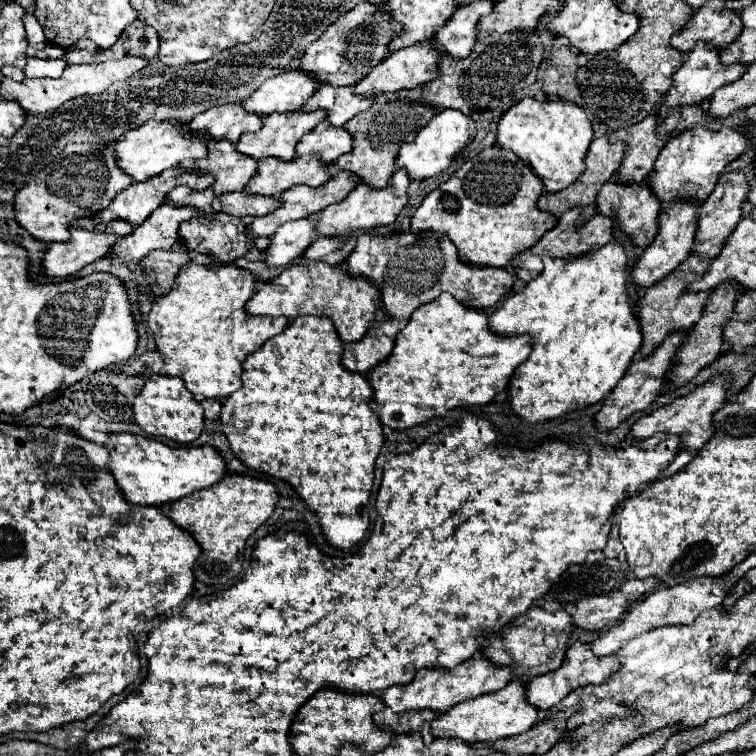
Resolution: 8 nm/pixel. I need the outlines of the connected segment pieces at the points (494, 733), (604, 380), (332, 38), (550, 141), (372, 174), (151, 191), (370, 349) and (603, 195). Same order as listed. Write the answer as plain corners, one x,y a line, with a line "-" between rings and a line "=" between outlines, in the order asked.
518,678
512,680
504,690
492,692
492,694
482,694
474,698
472,702
460,702
460,706
440,714
432,722
432,734
436,738
460,738
464,742
494,742
498,738
508,738
522,734
524,730
530,730
536,722
540,710
532,706
526,698
526,684
=
620,240
588,252
578,258
548,258
544,270
526,284
522,292
508,296
490,316
490,328
496,334
528,334
534,340
530,358
520,364
510,380
510,402
514,412
528,424
558,418
568,410
600,402
616,382
626,374
636,352
642,346
640,320
628,296
628,256
=
360,2
356,8
342,14
316,42
312,42
304,50
302,66
300,70
310,72
320,82
326,82
330,86
348,86
356,84
364,78
364,74
380,64
388,50
394,36
402,34
402,26
384,10
384,4
370,4
=
522,98
508,108
498,124
498,144
518,154
538,178
544,182
546,192
558,192
568,188
584,172
584,156
594,138
592,124
574,102
568,100
536,100
=
420,86
412,90
386,92
382,96
376,96
374,104
364,114
358,114
356,118
344,124
344,128
348,128
348,132
354,134
354,148
350,154
340,156
336,162
328,166
330,176
336,174
336,170
348,170
358,174
370,186
384,188
396,170
396,156
400,146
404,142
412,142
416,134
420,132
420,128
424,128
434,114
436,110
424,98
424,92
=
180,166
178,168
172,168
172,170
166,170
166,172
150,178
148,182
136,182
130,188
126,188
124,192
120,192
112,200
112,204
108,208
100,210
92,220
96,224
104,224
104,222
112,222
112,220
126,220
126,222
132,222
132,224
140,224
140,222
144,222
144,218
148,218
148,214
152,214
154,210
158,210
162,206
162,202
166,200
168,192
174,190
176,186
180,186
180,184
186,184
190,188
198,188
198,190
202,188
204,190
204,188
210,188
214,184
214,178
210,178
208,174
198,174
198,172
182,170
=
366,334
358,342
344,344
342,362
348,370
366,374
368,370
376,368
380,360
386,360
388,354
392,352
392,348
394,348
394,338
392,336
=
610,180
602,186
600,194
598,194
598,210
604,216
612,216
618,220
618,228
622,228
636,246
646,248
658,234
658,214
660,214
660,198
652,192
650,184
644,182
628,182
628,184
620,184
616,180

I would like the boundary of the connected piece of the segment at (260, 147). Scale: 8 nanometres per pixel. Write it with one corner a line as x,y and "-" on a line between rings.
324,110
316,112
276,112
264,118
260,132
246,132
238,140
238,150
252,158
282,158
292,160
300,138
326,118

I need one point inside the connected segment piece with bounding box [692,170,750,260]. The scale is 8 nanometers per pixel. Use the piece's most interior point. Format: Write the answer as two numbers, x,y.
717,218

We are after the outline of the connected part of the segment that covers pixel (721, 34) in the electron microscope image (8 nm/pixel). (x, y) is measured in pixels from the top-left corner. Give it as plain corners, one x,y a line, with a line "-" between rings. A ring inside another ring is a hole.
698,8
696,14
688,20
688,24
682,28
682,32
672,36
672,46
676,46
680,52
692,50
692,46
698,40
704,40
716,48
726,48
730,42
734,42
742,32
742,20
738,12
726,10
726,8

